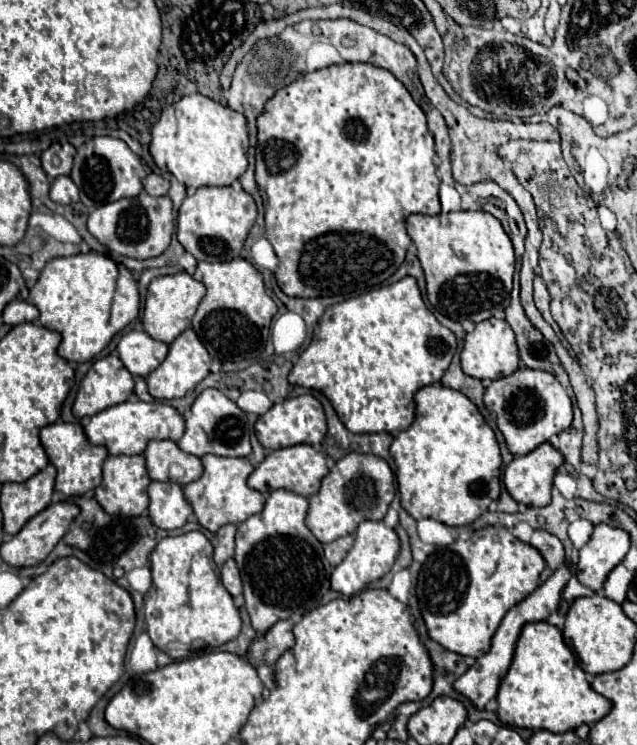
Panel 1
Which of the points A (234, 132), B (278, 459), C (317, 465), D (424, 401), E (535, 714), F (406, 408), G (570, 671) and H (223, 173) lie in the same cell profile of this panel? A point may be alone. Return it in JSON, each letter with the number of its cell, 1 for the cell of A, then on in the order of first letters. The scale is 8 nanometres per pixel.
{"A":1,"B":2,"C":2,"D":3,"E":4,"F":5,"G":4,"H":1}

